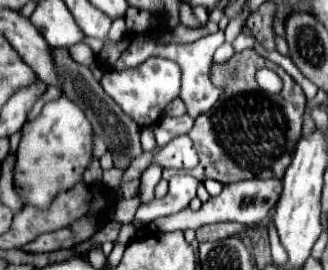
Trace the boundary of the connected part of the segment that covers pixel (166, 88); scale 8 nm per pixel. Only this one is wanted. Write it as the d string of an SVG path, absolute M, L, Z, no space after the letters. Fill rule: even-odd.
M151 56L141 66L105 72L101 78L101 86L121 106L121 110L127 116L131 116L141 128L147 128L147 126L155 126L161 120L159 114L165 110L165 106L179 96L181 70L171 60Z

